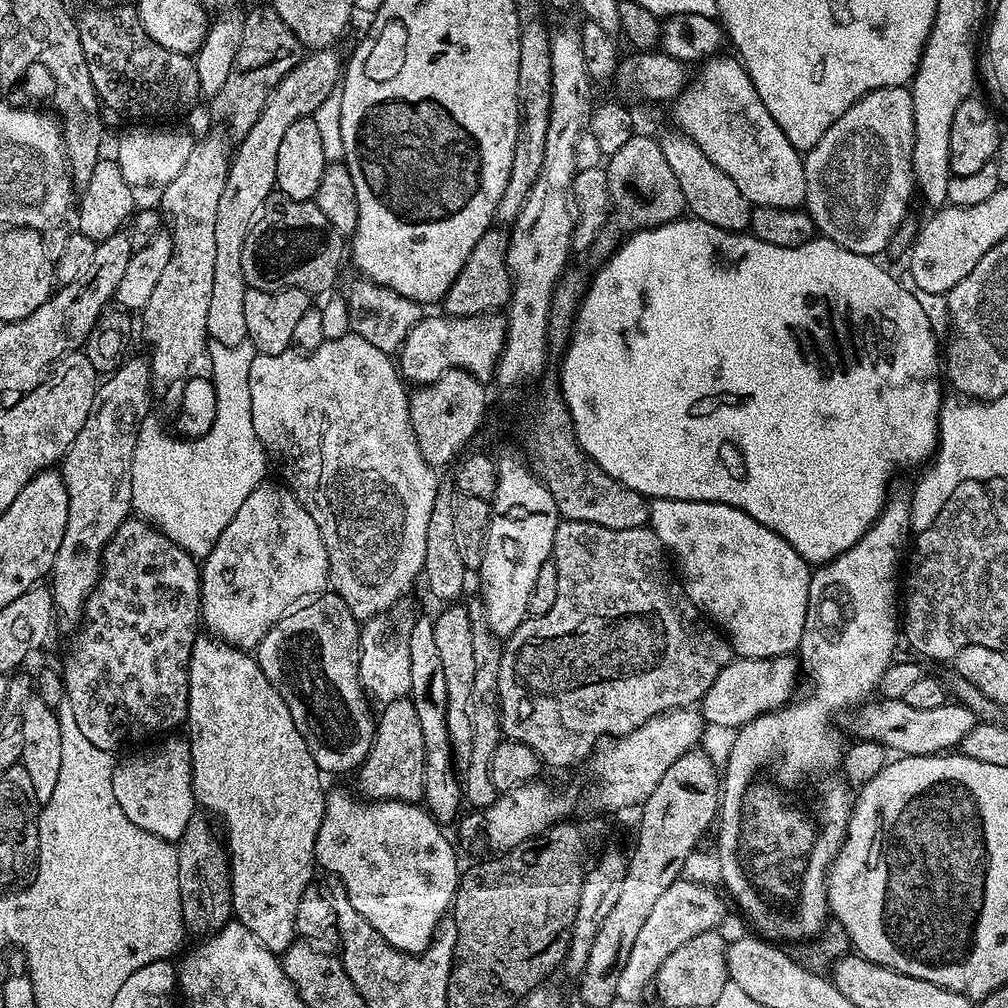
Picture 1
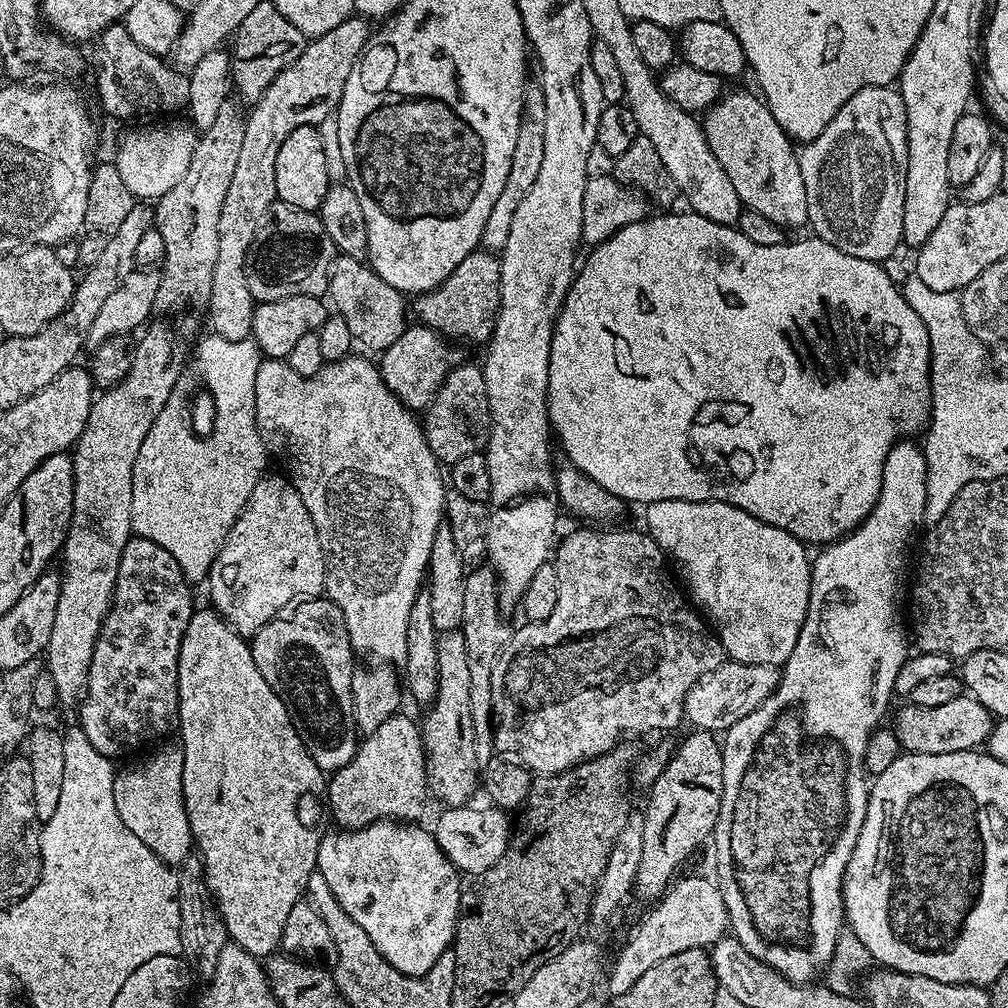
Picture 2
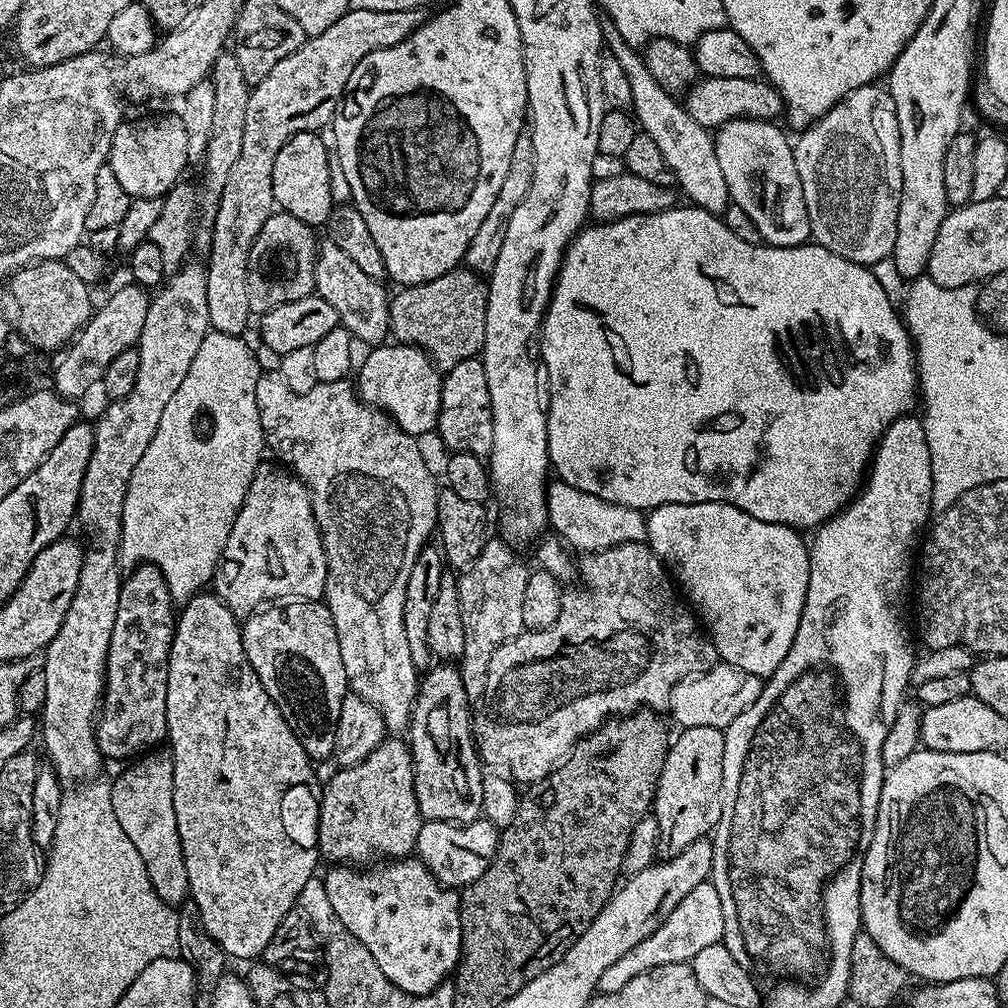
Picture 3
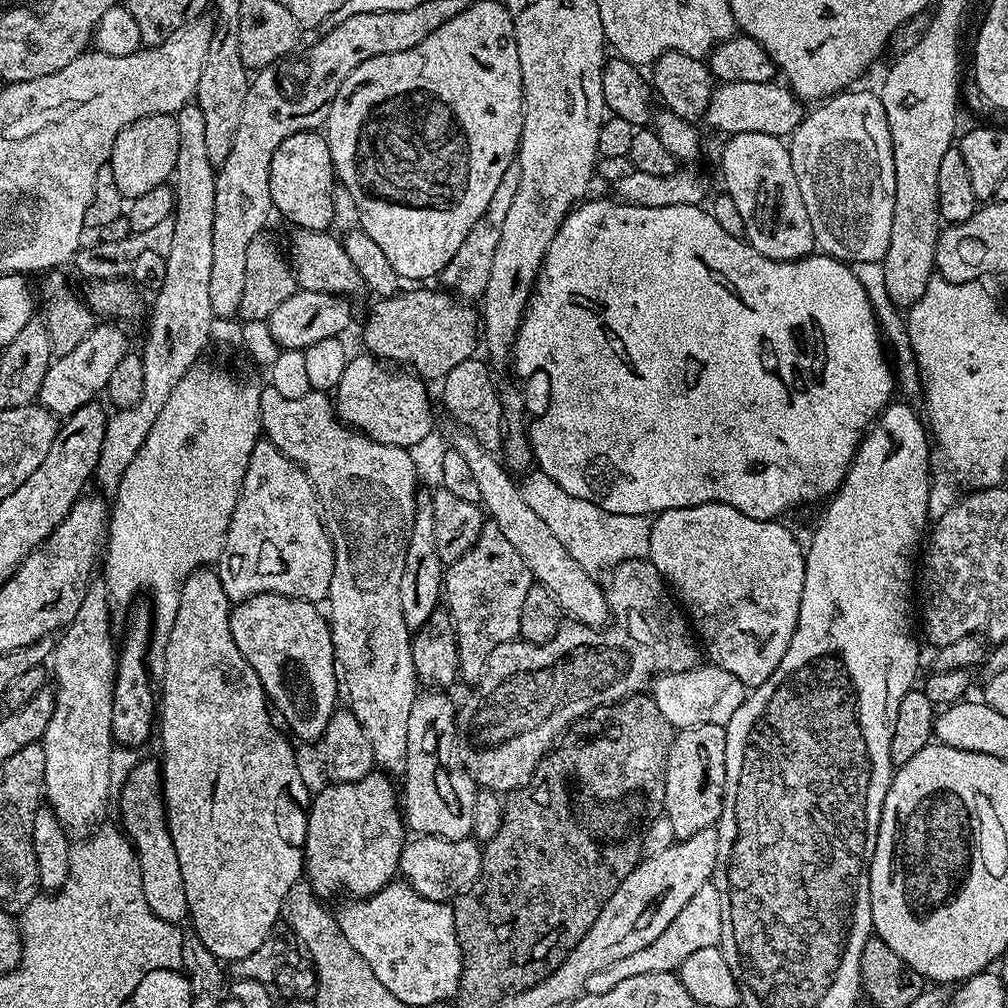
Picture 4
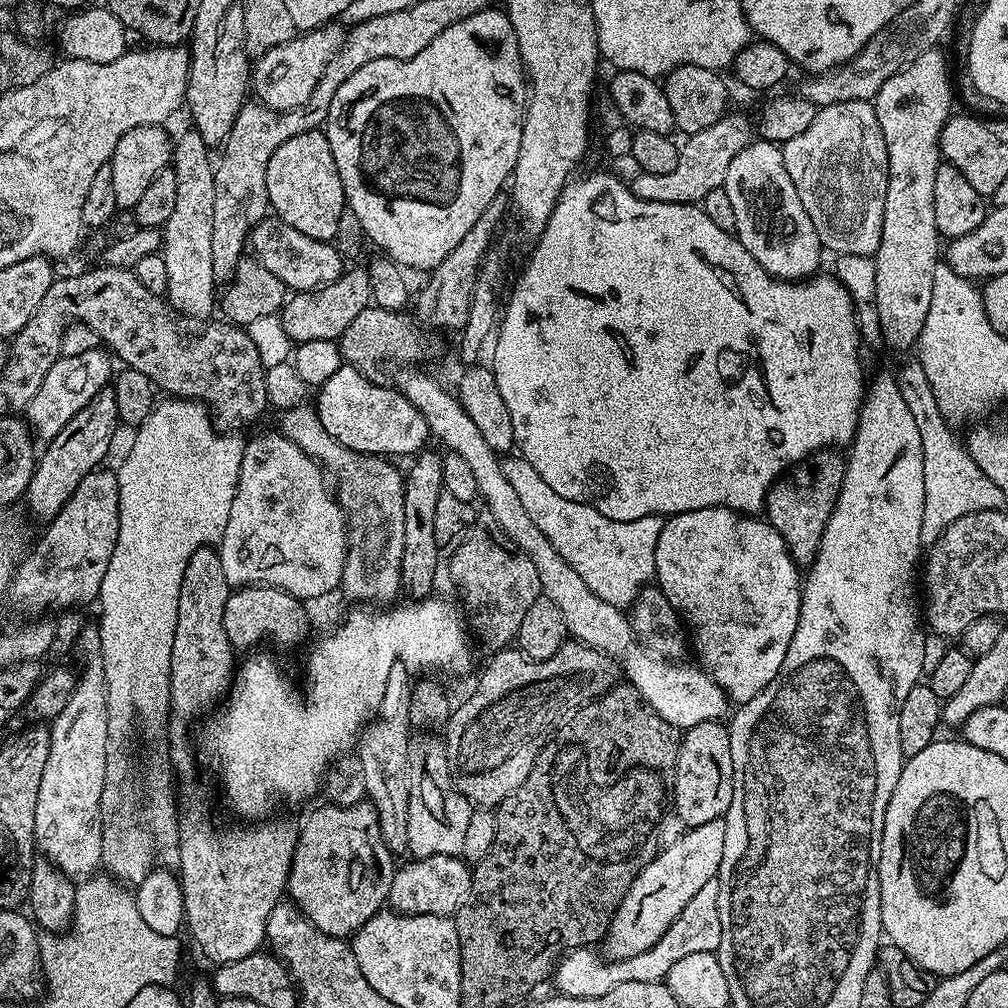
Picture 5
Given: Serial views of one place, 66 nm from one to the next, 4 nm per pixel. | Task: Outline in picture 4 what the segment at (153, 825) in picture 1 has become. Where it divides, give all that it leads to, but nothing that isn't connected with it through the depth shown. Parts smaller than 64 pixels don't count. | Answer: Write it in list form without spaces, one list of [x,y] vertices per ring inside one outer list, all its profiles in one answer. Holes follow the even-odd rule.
[[[144,760],[128,772],[124,785],[119,785],[120,820],[123,831],[136,850],[140,862],[142,894],[150,902],[150,910],[166,922],[179,925],[188,915],[186,890],[182,886],[182,870],[178,867],[178,854],[174,850],[172,835],[168,829],[168,812],[164,808],[164,785],[159,763]]]

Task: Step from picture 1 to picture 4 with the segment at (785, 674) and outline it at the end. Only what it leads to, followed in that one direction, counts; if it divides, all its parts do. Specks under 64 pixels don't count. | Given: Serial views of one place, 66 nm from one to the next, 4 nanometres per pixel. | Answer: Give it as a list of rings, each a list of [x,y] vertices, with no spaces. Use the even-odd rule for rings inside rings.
[[[708,662],[703,666],[688,668],[684,672],[665,672],[657,675],[651,685],[650,695],[658,710],[662,710],[662,718],[666,718],[666,722],[670,722],[673,729],[707,724],[727,726],[730,718],[734,718],[734,710],[742,706],[746,686],[741,680],[734,678],[734,674]]]

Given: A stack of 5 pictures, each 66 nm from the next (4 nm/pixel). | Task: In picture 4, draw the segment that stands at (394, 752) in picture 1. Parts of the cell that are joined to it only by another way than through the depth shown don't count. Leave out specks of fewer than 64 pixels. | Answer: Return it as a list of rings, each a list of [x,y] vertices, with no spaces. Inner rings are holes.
[[[373,770],[360,781],[329,783],[320,793],[313,795],[303,825],[304,876],[306,883],[321,898],[329,898],[341,888],[352,898],[373,896],[387,884],[393,883],[400,867],[400,855],[406,843],[406,821],[398,803],[398,788],[391,784],[383,771]]]

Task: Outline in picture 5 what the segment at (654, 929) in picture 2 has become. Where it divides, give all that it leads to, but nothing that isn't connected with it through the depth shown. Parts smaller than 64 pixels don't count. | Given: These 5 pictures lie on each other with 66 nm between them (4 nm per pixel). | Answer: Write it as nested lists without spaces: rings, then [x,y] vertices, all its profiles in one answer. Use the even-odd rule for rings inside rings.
[[[719,879],[706,882],[690,902],[686,902],[686,910],[678,914],[675,922],[664,934],[654,942],[650,950],[625,960],[607,960],[592,953],[592,950],[573,950],[555,965],[555,991],[561,996],[597,996],[606,994],[606,990],[614,990],[614,986],[622,986],[622,982],[663,981],[667,972],[676,962],[693,953],[708,951],[715,953],[720,947],[722,938],[722,922],[718,910]]]

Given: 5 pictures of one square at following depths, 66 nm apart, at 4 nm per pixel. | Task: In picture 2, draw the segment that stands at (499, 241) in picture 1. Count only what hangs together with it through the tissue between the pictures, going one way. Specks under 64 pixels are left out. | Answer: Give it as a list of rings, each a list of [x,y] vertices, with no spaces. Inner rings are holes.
[[[477,250],[470,253],[450,278],[446,278],[434,290],[417,295],[414,300],[414,316],[417,321],[423,322],[427,327],[436,329],[441,336],[449,341],[469,340],[472,344],[487,345],[492,339],[492,325],[496,323],[496,311],[500,305],[500,261],[493,253],[487,250]]]

